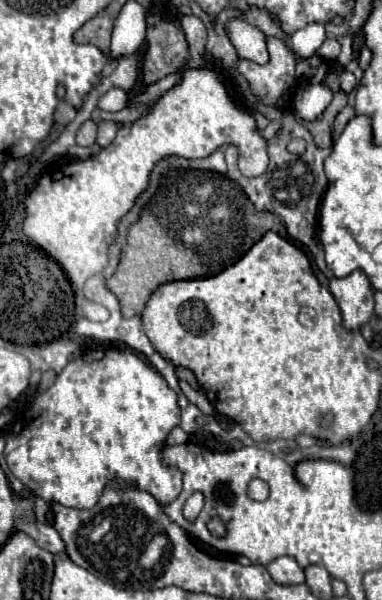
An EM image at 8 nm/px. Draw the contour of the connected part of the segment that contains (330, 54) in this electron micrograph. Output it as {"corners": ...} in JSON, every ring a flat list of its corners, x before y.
{"corners":[[328,38,318,50,318,56,324,56,326,60,336,60,338,54,340,54,340,42,336,38]]}

